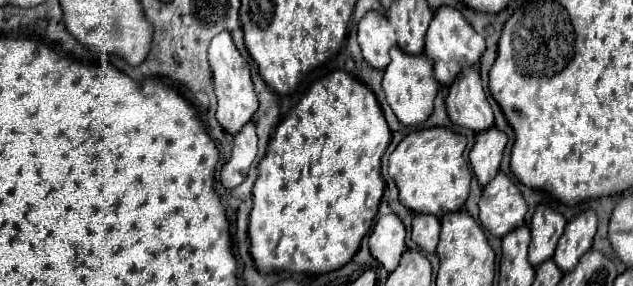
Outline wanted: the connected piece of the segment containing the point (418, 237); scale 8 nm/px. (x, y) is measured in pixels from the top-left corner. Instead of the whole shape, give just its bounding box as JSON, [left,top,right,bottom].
[413,214,439,252]

